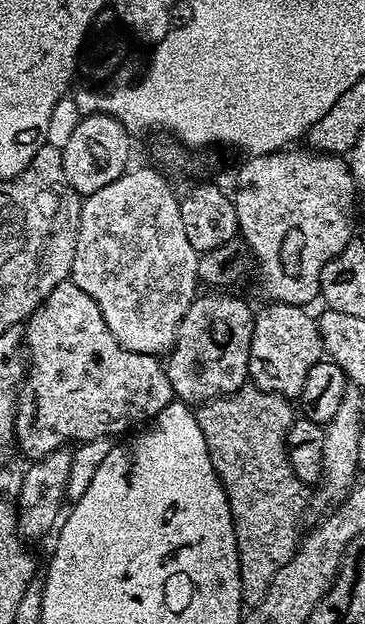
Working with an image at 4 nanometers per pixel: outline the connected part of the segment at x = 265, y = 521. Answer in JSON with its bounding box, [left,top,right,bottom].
[195,383,310,607]

